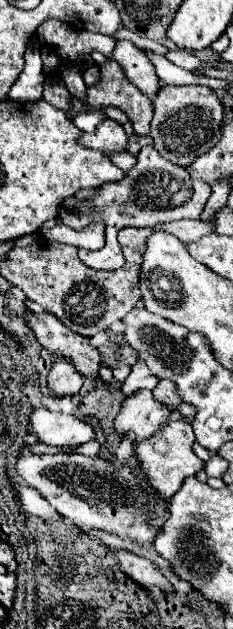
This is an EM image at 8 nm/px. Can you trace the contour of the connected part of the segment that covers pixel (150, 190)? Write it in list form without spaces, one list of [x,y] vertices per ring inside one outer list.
[[[143,147],[141,153],[137,155],[137,165],[119,183],[101,185],[101,193],[91,201],[75,203],[73,197],[65,199],[59,221],[73,229],[83,229],[93,221],[103,221],[107,225],[105,247],[99,251],[79,249],[79,259],[93,269],[117,269],[125,263],[121,247],[117,243],[117,231],[121,227],[153,227],[157,223],[197,219],[203,213],[209,193],[211,193],[209,185],[193,181],[183,167],[165,163],[165,159],[157,153],[155,147]]]

